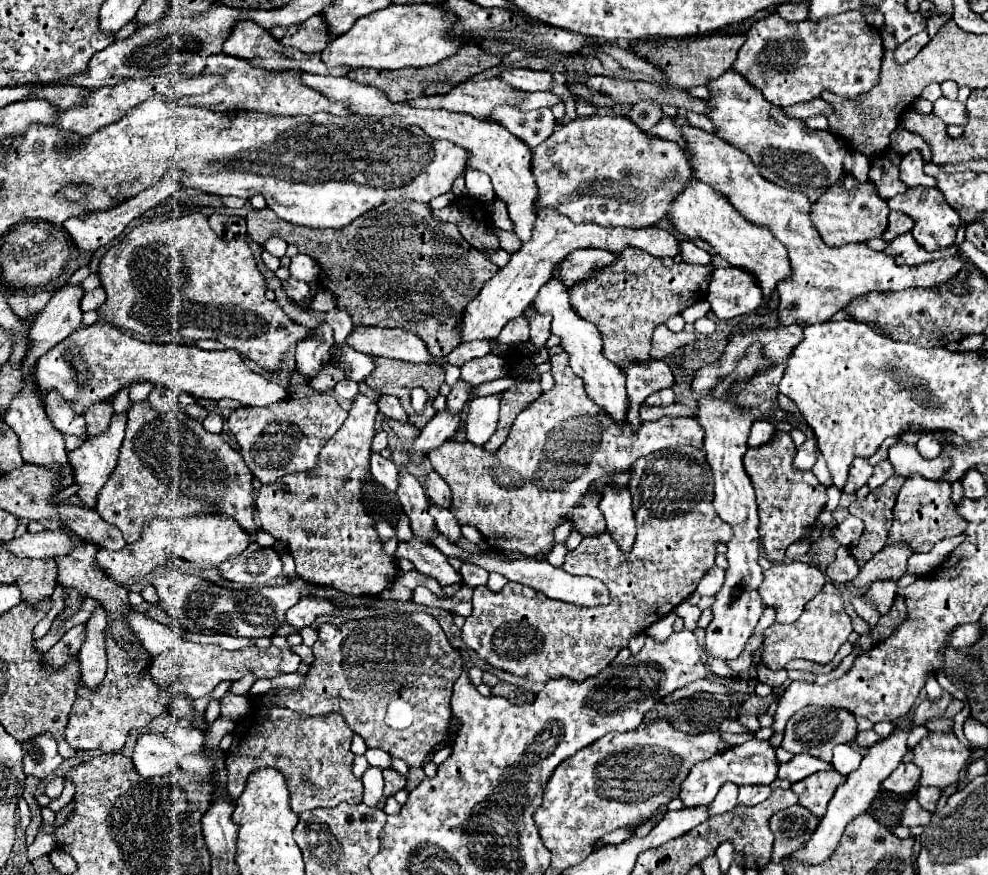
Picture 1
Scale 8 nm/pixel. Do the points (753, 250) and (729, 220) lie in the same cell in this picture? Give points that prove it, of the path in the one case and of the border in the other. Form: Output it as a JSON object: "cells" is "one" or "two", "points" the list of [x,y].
{"cells":"one","points":[[735,238]]}

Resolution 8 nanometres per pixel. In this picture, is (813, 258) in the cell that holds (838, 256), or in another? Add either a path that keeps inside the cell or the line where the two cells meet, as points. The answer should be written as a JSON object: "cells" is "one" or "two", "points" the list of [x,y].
{"cells":"one","points":[[826,256]]}

